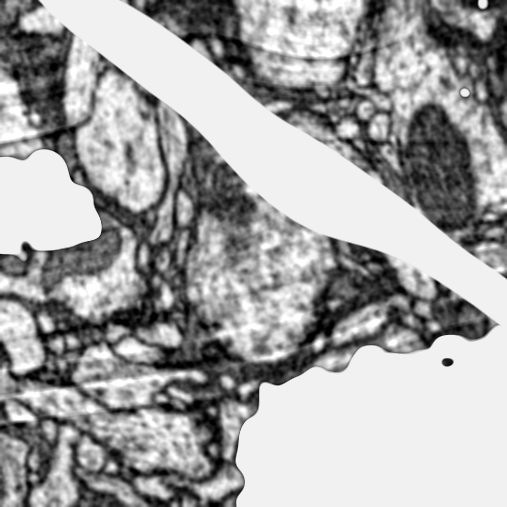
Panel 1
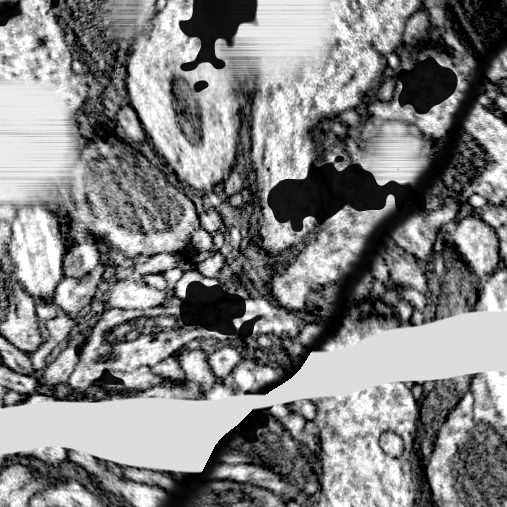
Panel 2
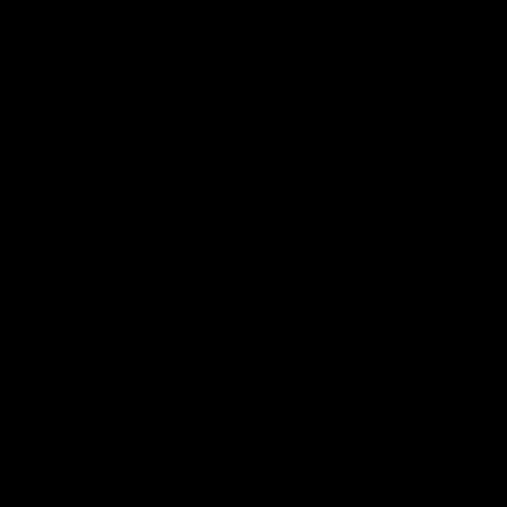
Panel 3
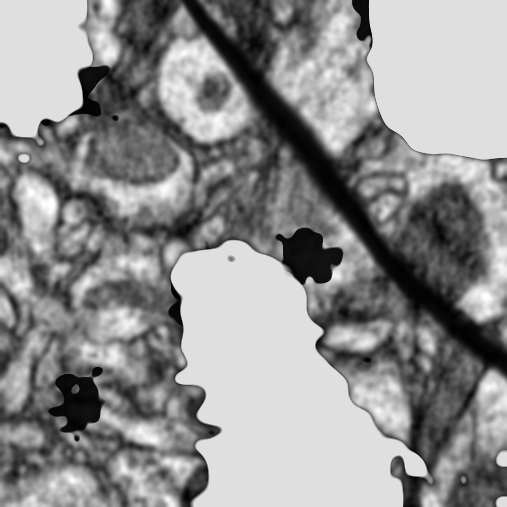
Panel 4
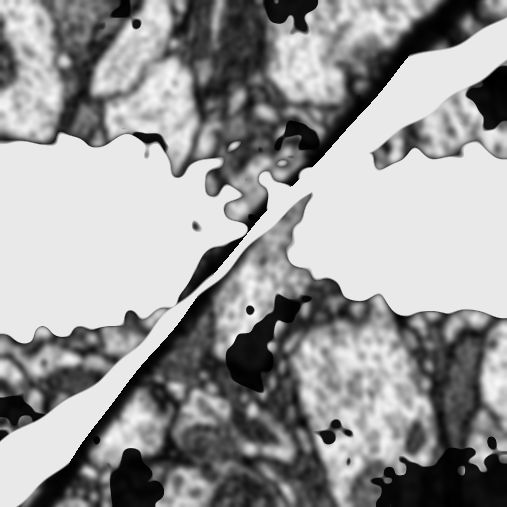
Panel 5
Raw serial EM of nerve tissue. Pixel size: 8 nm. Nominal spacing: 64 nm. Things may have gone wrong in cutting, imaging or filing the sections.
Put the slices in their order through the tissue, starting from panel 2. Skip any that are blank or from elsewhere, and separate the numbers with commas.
2, 4, 1, 5

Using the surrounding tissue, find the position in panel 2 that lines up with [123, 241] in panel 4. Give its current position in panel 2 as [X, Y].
[134, 284]

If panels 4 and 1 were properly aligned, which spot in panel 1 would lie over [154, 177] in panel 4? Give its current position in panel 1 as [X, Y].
[104, 264]

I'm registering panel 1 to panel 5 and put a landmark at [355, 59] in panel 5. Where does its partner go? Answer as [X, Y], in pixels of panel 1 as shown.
[338, 35]

